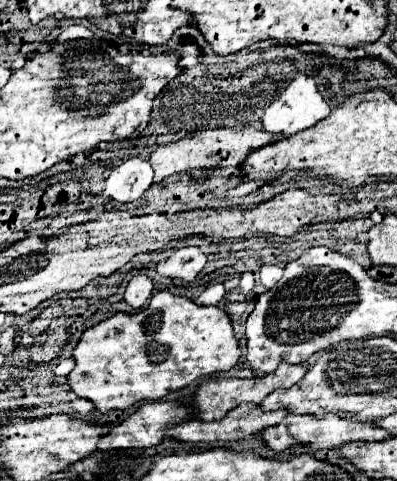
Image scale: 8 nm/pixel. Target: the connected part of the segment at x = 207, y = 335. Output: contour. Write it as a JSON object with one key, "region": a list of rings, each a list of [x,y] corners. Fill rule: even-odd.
{"region":[[[163,290],[151,298],[149,308],[137,314],[117,312],[85,330],[73,358],[77,364],[67,378],[71,390],[91,400],[99,412],[109,412],[141,400],[159,400],[201,376],[231,370],[241,358],[241,348],[221,308],[197,306],[185,296]]]}

